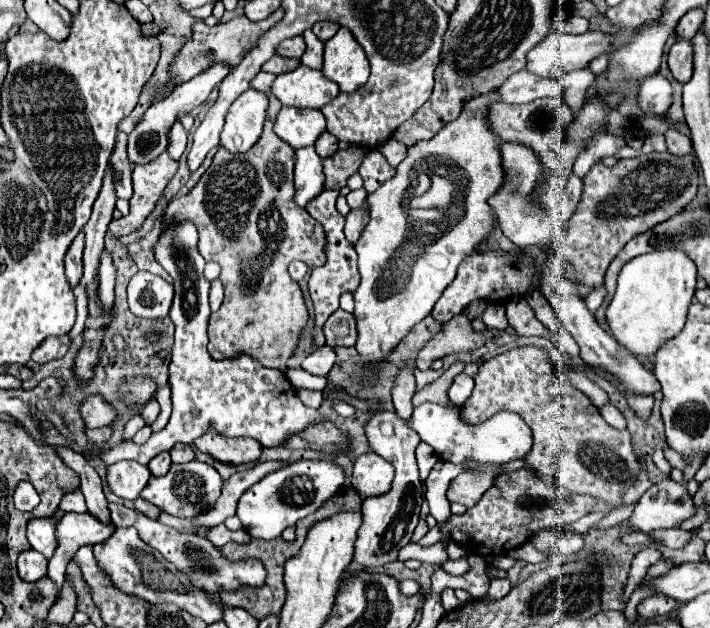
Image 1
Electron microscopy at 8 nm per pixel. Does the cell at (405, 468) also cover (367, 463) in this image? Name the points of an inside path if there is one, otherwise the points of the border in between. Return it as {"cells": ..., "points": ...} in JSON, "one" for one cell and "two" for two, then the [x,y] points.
{"cells":"two","points":[[364,498],[386,495],[392,487],[395,476],[394,466],[387,460],[384,460],[382,456],[376,454],[376,452],[371,451]]}

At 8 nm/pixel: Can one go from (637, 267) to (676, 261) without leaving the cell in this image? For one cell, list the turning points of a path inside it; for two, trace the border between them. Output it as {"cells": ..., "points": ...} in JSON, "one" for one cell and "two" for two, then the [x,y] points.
{"cells":"one","points":[[656,264]]}

